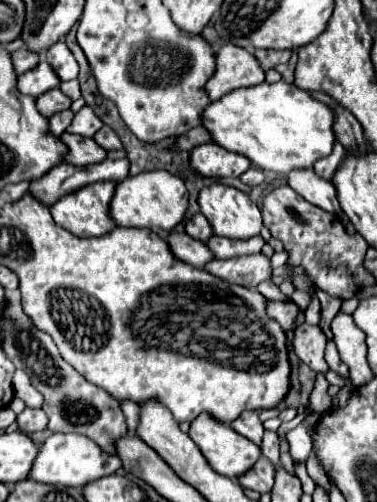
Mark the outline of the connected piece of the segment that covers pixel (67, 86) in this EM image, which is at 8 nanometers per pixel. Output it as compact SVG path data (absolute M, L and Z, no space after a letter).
M73 79L73 81L63 81L63 83L59 85L59 89L61 89L65 95L69 95L71 99L79 99L79 97L81 97L81 87L79 87L79 81L77 81L77 79Z

